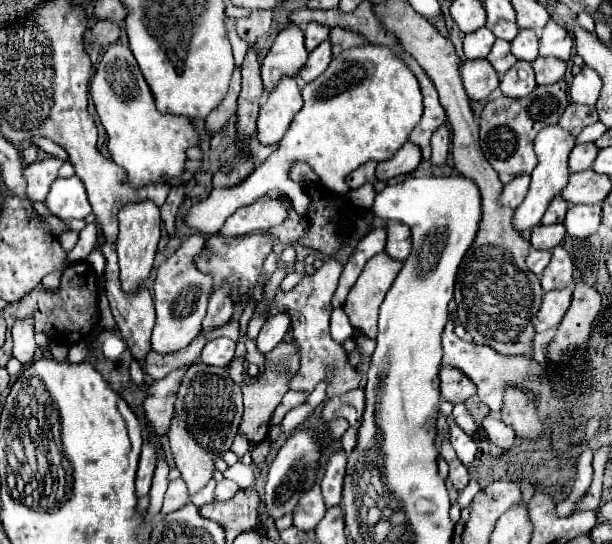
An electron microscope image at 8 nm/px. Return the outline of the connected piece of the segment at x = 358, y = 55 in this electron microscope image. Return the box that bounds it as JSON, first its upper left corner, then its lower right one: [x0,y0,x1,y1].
[184,43,422,235]

